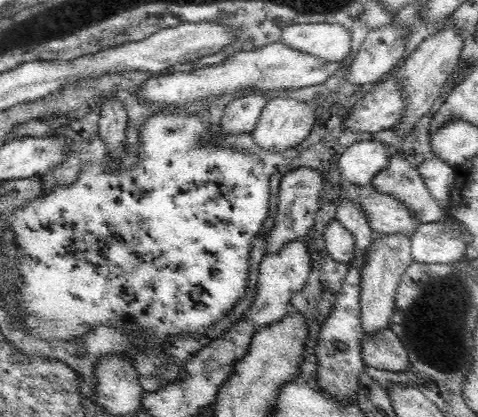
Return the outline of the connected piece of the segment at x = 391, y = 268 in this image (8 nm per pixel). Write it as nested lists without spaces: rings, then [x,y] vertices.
[[[395,233],[373,236],[371,244],[362,255],[358,283],[361,327],[365,334],[374,334],[378,328],[388,328],[394,310],[394,292],[402,274],[412,264],[410,256],[411,236],[408,233]]]

